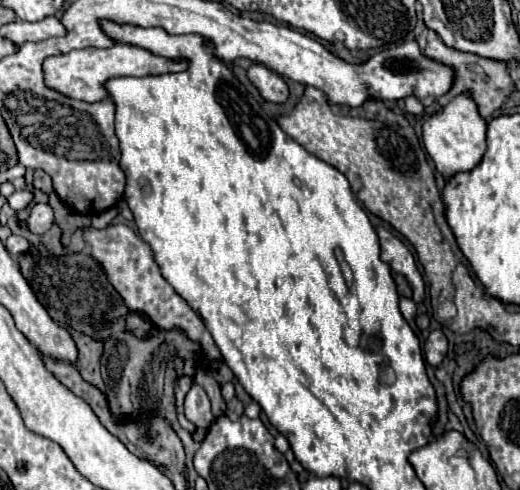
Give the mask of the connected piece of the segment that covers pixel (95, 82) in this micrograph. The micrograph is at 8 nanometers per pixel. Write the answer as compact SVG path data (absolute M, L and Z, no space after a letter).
M117 44L113 48L83 48L83 50L71 50L61 56L51 56L43 64L45 72L45 84L69 98L77 98L83 102L99 102L107 98L105 82L117 76L157 76L167 72L183 72L187 70L189 62L185 58L171 60L163 56L155 56L145 48L131 46L131 44Z

